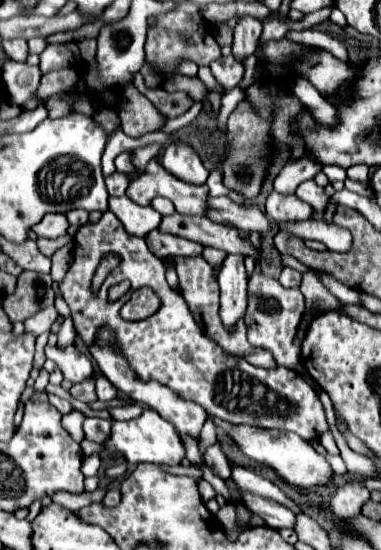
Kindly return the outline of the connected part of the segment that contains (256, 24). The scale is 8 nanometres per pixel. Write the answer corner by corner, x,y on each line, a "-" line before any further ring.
242,16
234,28
234,44
232,44
232,54
238,58
238,62
244,62
244,58
256,52
260,36
262,36
262,22
252,16

